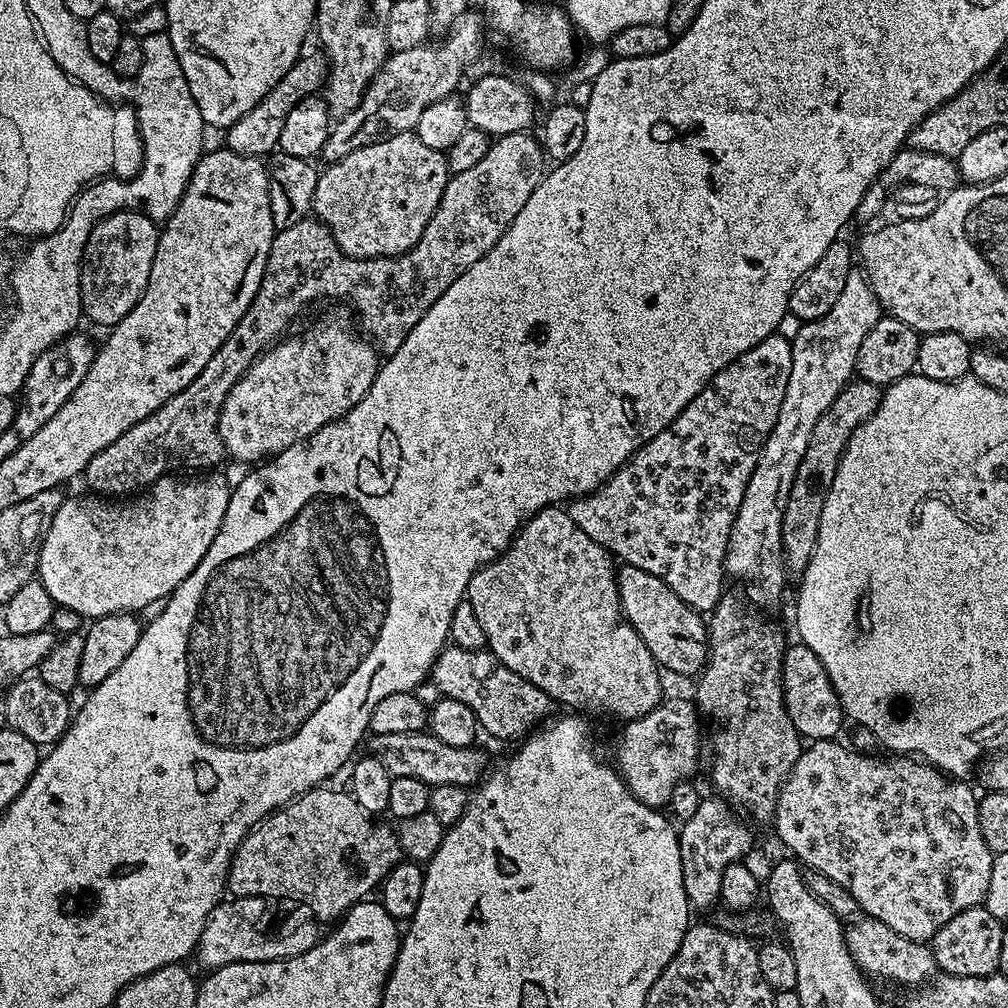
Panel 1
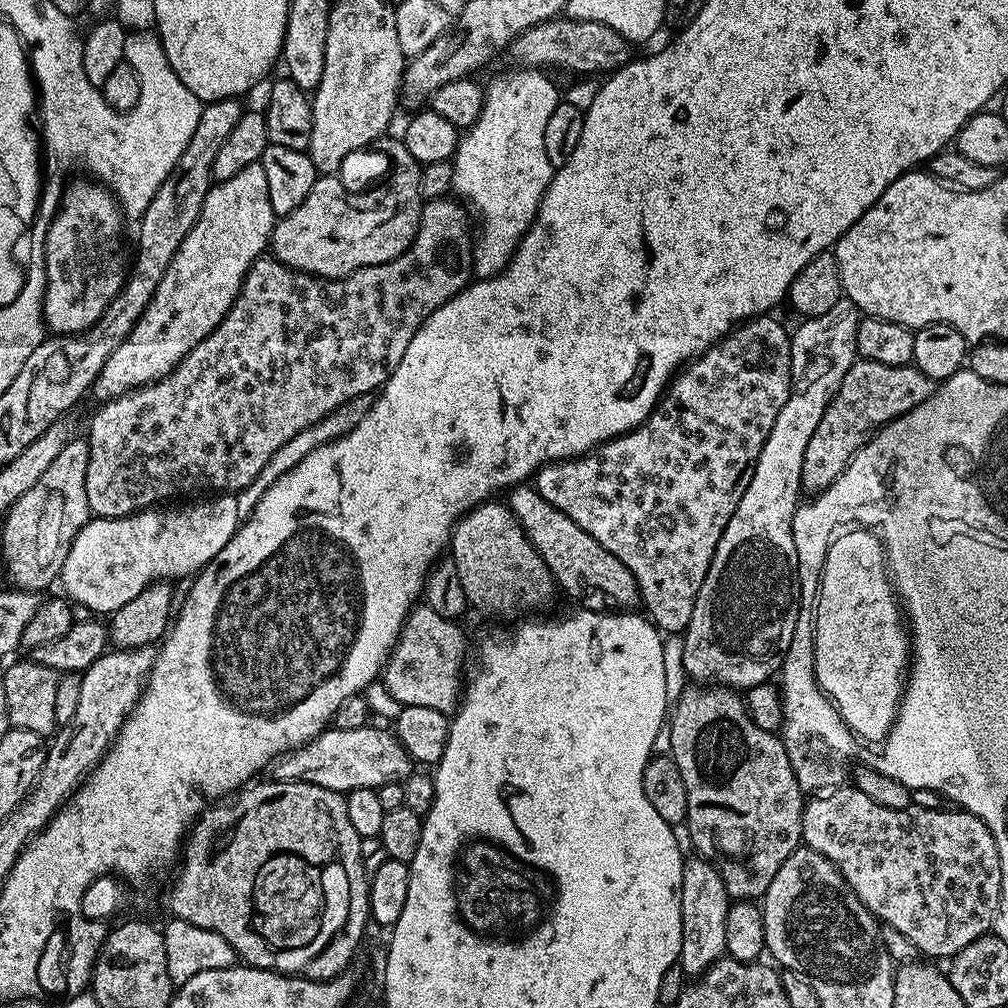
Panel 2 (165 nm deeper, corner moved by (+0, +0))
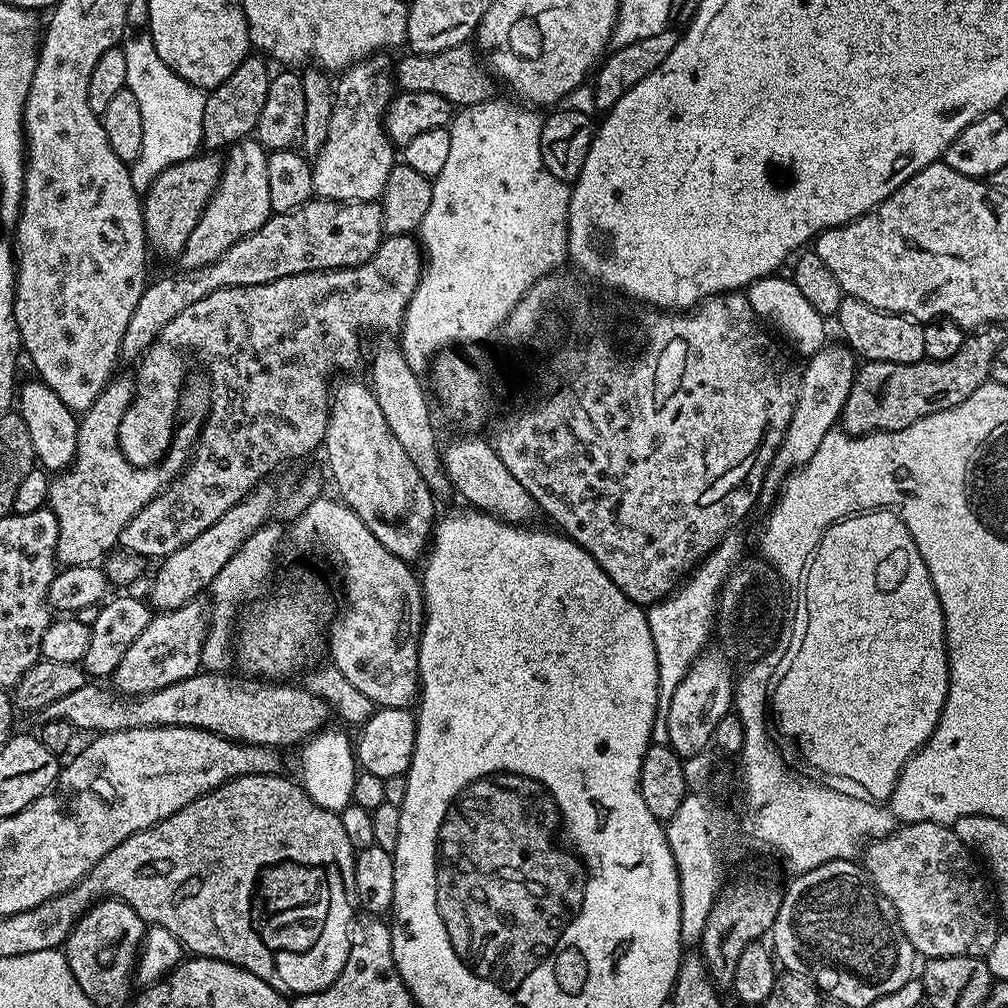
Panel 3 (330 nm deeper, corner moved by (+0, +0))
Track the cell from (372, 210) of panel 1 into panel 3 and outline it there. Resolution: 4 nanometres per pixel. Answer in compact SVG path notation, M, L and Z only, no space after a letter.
M313 198L301 208L277 212L269 216L261 228L234 242L234 246L230 246L230 250L226 250L226 254L215 263L183 271L180 274L182 276L153 279L145 287L138 306L134 308L130 326L126 326L120 347L120 360L139 361L158 338L166 322L174 322L174 318L178 318L178 314L182 314L186 306L194 306L194 302L202 302L202 298L218 290L265 284L300 273L355 268L365 264L377 252L385 235L382 210L376 202L343 204L341 200Z

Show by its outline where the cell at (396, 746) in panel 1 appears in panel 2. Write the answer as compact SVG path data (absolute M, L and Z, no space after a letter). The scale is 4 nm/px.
M332 726L315 736L309 744L285 752L271 765L273 781L298 781L313 783L347 794L359 788L378 789L387 784L398 784L407 780L414 771L414 761L400 740L384 728L365 726L344 730Z

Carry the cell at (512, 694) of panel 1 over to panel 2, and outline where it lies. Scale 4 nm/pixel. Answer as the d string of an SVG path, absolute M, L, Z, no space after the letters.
M427 606L413 607L408 613L404 627L400 629L400 637L396 639L392 655L388 657L382 673L386 690L400 704L430 706L430 710L445 714L455 713L462 699L464 655L468 652L468 644L460 633L460 626L455 620L447 620L442 618L442 614L434 614L434 610Z

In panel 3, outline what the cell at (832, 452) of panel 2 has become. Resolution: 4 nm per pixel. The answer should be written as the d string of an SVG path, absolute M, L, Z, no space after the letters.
M985 326L965 335L964 345L945 360L923 359L913 364L898 362L861 363L852 380L850 394L840 412L839 427L849 436L868 436L872 432L897 432L930 414L950 410L958 402L966 402L978 386L989 383L994 354L1006 339L1000 326Z

